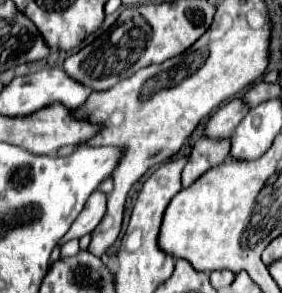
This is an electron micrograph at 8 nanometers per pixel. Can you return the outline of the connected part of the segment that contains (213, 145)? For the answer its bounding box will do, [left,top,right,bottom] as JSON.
[182,137,230,185]

